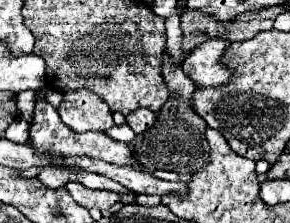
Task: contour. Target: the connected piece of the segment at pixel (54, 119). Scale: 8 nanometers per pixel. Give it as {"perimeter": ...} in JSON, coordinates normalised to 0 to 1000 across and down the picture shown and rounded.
{"perimeter":[[[128,448],[121,466],[121,511],[114,511],[114,547],[107,547],[107,574],[100,574],[100,601],[107,601],[107,646],[128,682],[169,682],[169,691],[203,691],[217,709],[231,700],[307,700],[307,709],[341,709],[341,717],[362,717],[362,726],[390,726],[390,735],[410,735],[410,744],[459,744],[459,753],[479,753],[479,735],[466,726],[466,709],[452,700],[452,664],[438,646],[417,646],[403,628],[383,628],[369,601],[355,592],[286,592],[286,601],[266,601],[252,592],[245,574],[231,574],[197,493],[148,457],[148,448]]]}

